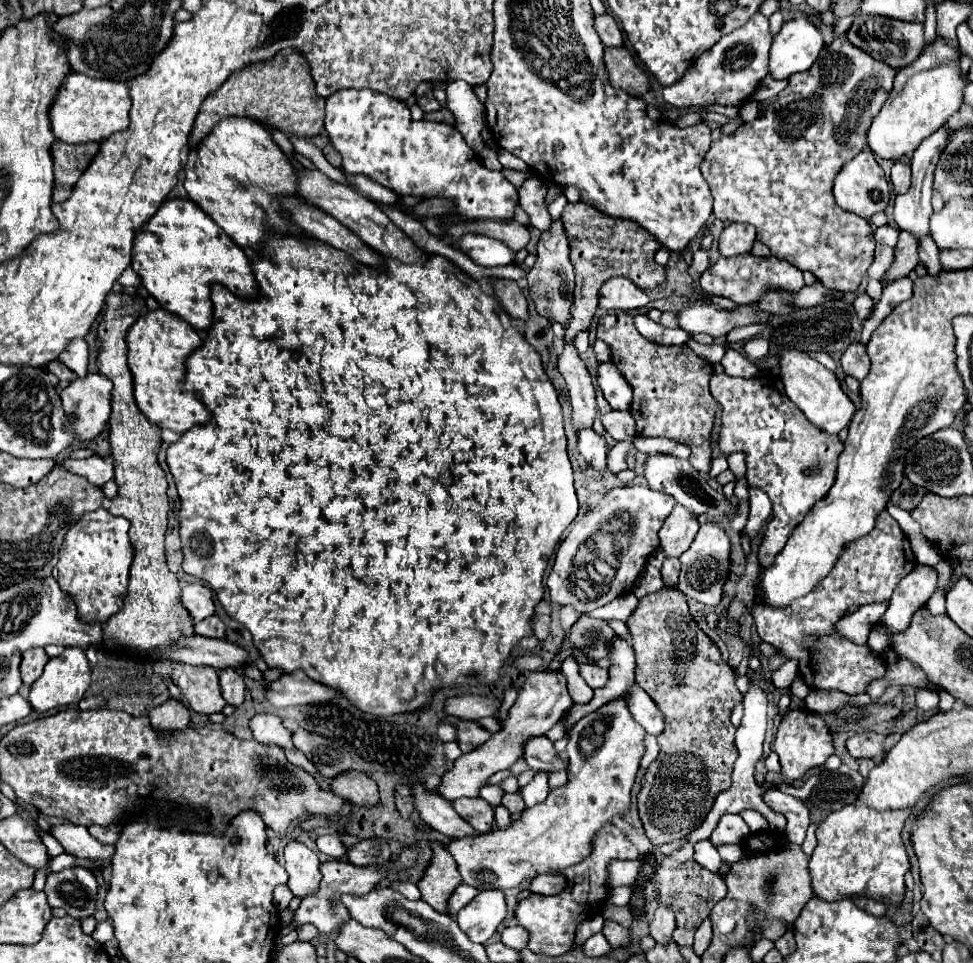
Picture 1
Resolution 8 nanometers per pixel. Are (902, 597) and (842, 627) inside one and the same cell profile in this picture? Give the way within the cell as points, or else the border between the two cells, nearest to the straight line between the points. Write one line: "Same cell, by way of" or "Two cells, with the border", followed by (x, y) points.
Two cells, with the border (868, 643), (869, 634), (873, 626), (881, 619), (885, 610), (887, 610), (888, 603)

